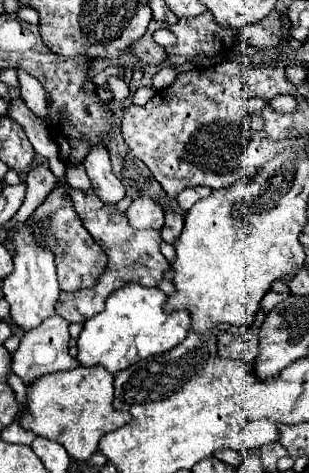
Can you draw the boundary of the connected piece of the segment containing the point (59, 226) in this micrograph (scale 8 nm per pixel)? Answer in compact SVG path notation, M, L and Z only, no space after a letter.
M58 186L46 202L42 202L32 218L36 218L36 230L42 240L56 252L56 270L58 270L58 282L60 288L66 292L76 292L80 288L88 288L94 284L94 280L102 274L106 268L106 252L92 240L88 230L82 226L80 218L76 216L72 208L72 200L68 198L66 186Z

